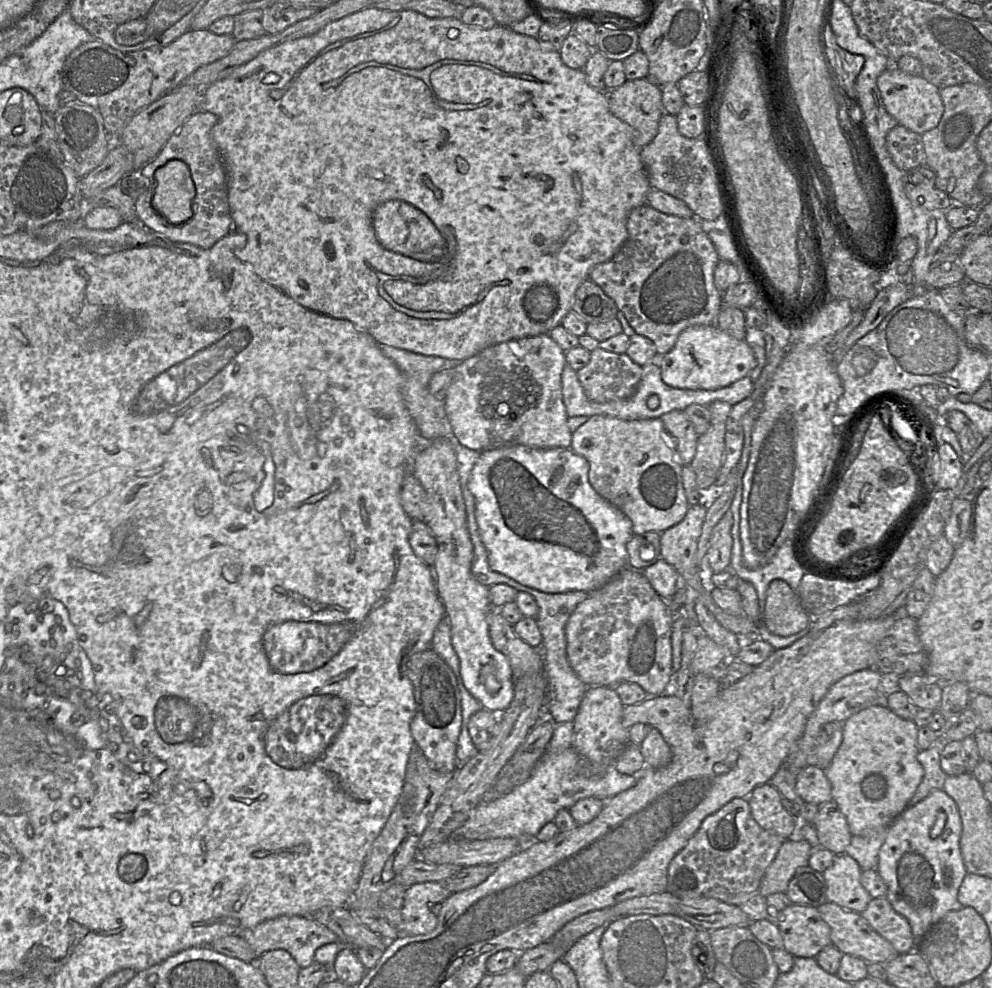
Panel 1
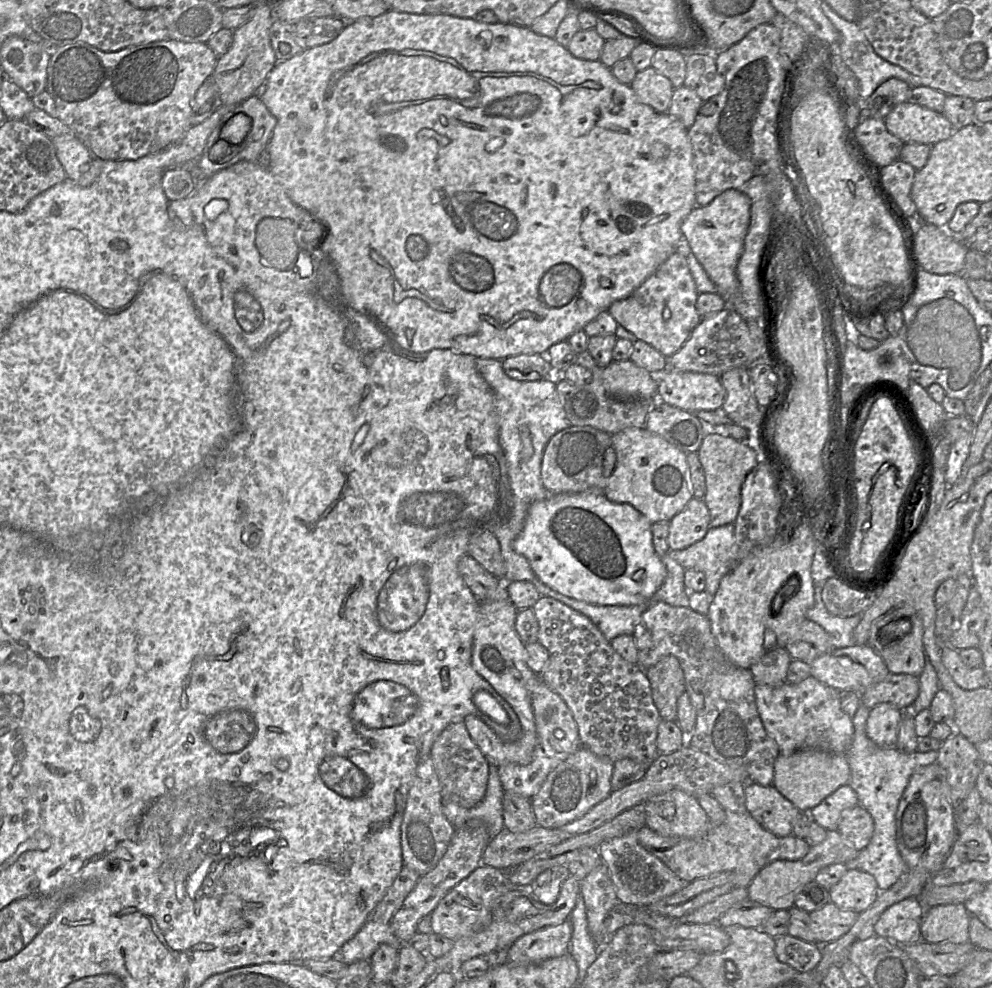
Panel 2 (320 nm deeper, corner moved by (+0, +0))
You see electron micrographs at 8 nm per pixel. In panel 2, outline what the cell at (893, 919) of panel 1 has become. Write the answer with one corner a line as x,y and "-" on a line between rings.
918,897
896,902
876,921
875,934
899,945
917,943
922,940
920,922
925,910

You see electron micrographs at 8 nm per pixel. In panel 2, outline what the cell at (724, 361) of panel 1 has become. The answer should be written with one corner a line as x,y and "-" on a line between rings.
670,368
655,375
657,398
667,404
696,413
721,409
724,403
726,392
720,376

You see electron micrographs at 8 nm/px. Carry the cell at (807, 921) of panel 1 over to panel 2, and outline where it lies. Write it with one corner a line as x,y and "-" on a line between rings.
831,901
810,912
810,930
815,936
815,942
826,944
840,938
851,929
858,915
855,911
839,908

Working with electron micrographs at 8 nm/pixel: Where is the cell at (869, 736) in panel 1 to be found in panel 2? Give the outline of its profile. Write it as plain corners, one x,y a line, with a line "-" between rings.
879,703
871,708
866,723
869,739
879,747
895,747
904,712
890,703

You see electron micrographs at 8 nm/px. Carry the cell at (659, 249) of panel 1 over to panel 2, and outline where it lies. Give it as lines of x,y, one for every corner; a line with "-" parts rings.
674,252
628,297
613,302
608,312
637,339
651,345
665,357
671,357
702,320
696,308
698,294
687,257

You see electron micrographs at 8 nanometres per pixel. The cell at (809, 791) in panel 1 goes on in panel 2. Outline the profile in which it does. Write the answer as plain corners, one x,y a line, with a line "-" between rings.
850,784
840,786
810,810
813,821
827,831
837,830
841,813
858,805
858,797

